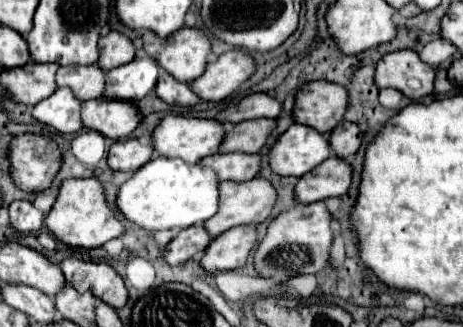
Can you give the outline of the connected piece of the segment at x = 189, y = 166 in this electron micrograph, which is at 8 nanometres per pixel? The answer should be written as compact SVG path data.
M153 157L129 181L125 181L117 195L119 211L147 231L161 231L173 227L191 227L205 223L219 209L219 179L217 173L201 163L185 163L183 159Z

